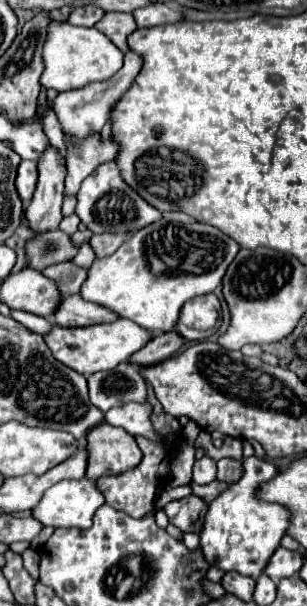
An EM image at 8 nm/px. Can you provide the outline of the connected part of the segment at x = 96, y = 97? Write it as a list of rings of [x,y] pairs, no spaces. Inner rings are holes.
[[[128,51],[124,55],[124,67],[118,71],[118,75],[114,75],[108,81],[100,81],[100,83],[88,83],[86,87],[80,89],[70,89],[70,91],[62,91],[58,93],[58,97],[52,101],[52,109],[60,121],[62,133],[66,137],[70,137],[72,143],[84,141],[86,137],[100,133],[100,129],[106,125],[108,121],[108,113],[110,107],[114,107],[114,103],[122,97],[122,93],[130,87],[130,81],[134,81],[134,75],[138,75],[142,67],[140,57],[136,57],[132,51]]]

